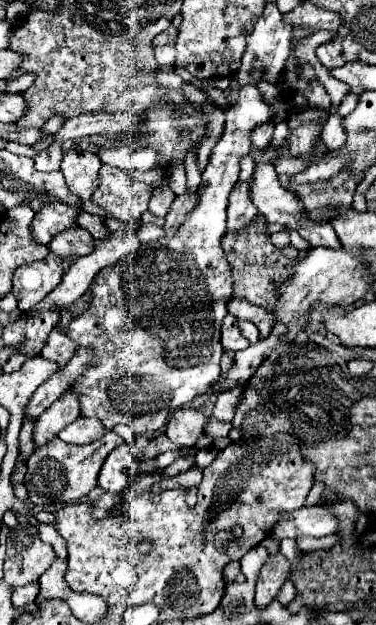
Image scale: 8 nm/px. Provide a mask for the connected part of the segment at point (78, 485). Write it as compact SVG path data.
M105 432L105 436L93 444L87 446L73 446L65 444L59 438L49 440L49 444L43 444L41 448L35 448L29 456L29 472L25 474L25 488L29 492L29 502L35 506L53 504L53 502L73 502L85 498L95 486L97 486L97 472L101 470L101 464L105 462L107 454L121 446L125 440L115 432Z

